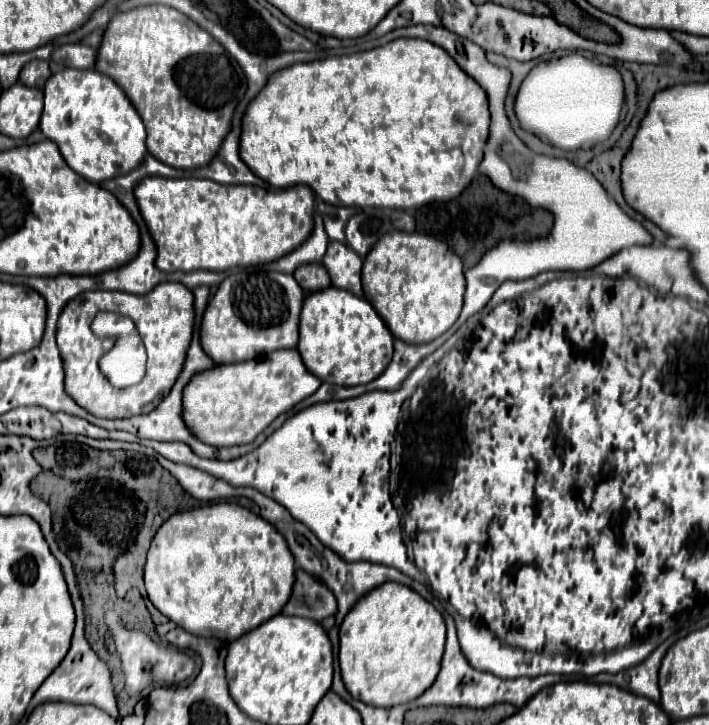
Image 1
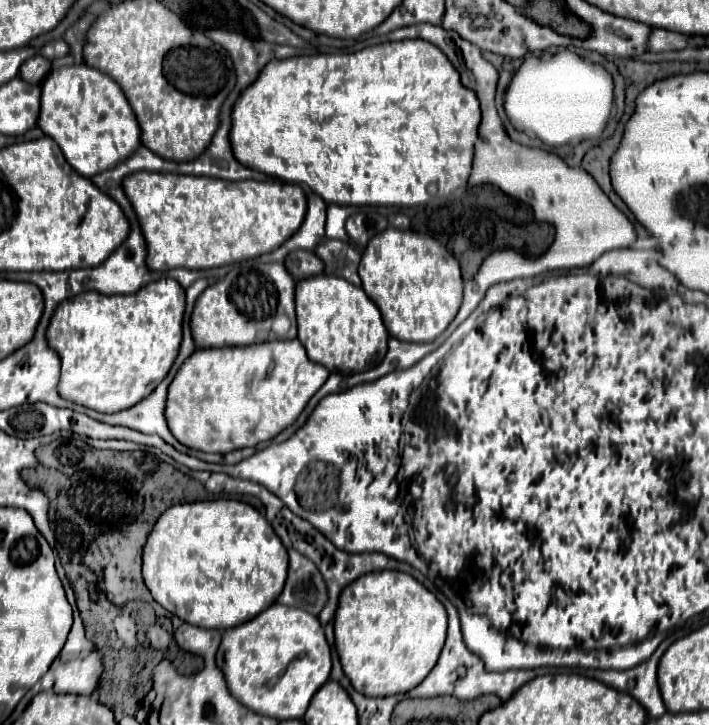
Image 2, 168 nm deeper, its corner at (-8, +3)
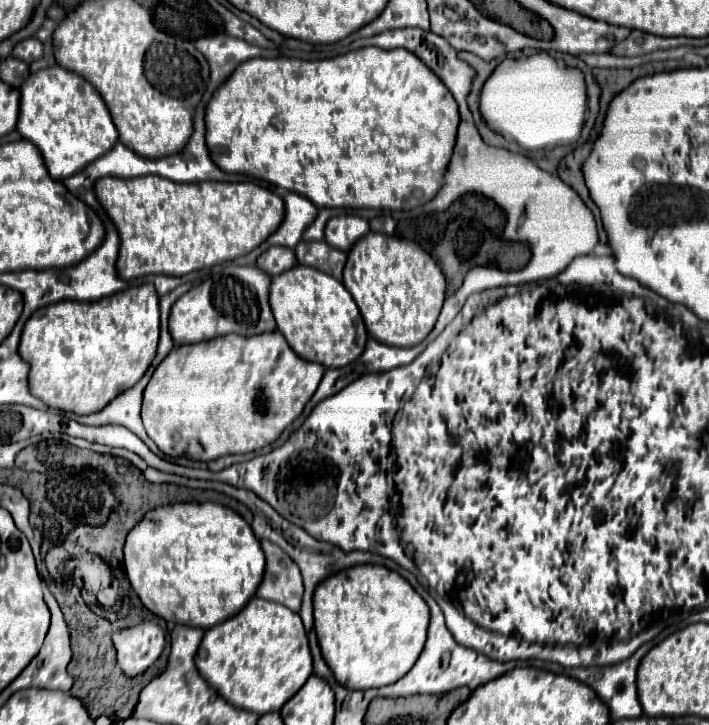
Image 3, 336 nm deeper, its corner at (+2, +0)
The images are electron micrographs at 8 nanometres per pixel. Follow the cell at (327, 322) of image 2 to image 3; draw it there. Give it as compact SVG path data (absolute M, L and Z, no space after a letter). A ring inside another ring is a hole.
M297 265L271 279L269 303L291 349L305 361L323 365L325 369L339 369L353 363L365 351L367 329L363 317L345 285L319 269Z

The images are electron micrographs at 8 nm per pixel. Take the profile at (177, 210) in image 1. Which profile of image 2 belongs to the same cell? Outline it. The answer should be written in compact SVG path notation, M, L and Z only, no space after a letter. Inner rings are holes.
M135 172L123 178L123 190L141 224L141 232L147 244L147 266L153 272L171 268L205 270L257 258L291 238L291 234L295 234L295 230L299 230L303 224L307 212L305 192L295 184L283 184L279 180L227 182L207 176Z

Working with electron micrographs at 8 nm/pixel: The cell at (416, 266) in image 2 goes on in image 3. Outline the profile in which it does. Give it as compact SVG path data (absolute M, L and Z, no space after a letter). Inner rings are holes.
M367 233L349 251L343 285L365 317L367 333L395 347L419 345L435 327L445 301L445 277L435 259L415 241Z

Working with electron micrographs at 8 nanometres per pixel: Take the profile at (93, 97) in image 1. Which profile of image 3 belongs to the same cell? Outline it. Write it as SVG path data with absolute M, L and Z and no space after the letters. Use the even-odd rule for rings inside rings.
M59 65L47 67L47 69L41 69L37 73L31 73L25 79L25 83L19 87L19 91L21 91L21 107L19 107L17 131L21 133L23 139L37 145L37 149L41 151L41 155L45 159L49 175L53 175L55 179L65 179L65 177L85 169L85 165L89 165L97 157L103 157L117 143L119 133L117 133L117 127L111 119L111 113L109 113L103 97L81 75L67 71Z

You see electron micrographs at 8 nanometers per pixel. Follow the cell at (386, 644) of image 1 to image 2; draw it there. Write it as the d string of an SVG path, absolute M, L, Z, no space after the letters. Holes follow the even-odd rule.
M369 572L359 576L339 594L339 606L335 610L335 648L343 666L345 676L351 680L353 688L365 696L387 696L403 694L413 690L431 672L443 648L443 638L447 636L447 612L443 604L431 594L421 582L405 572Z

